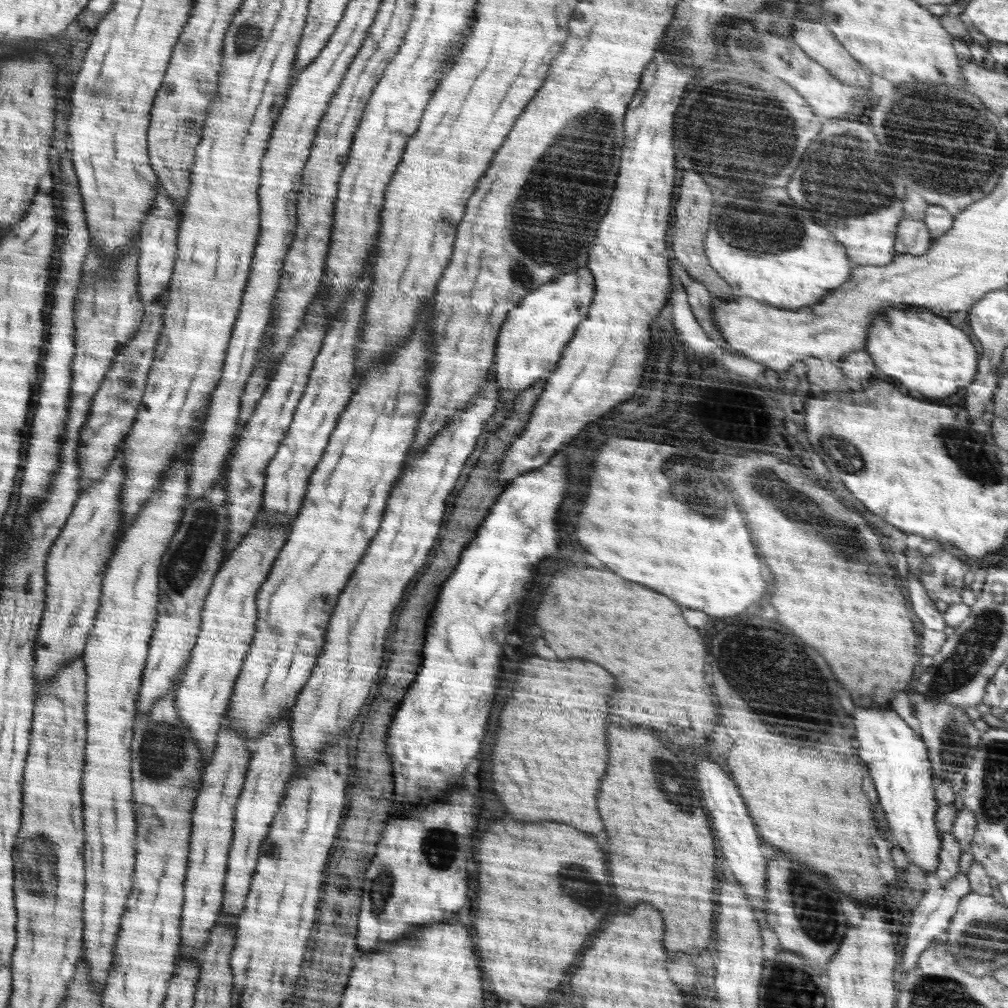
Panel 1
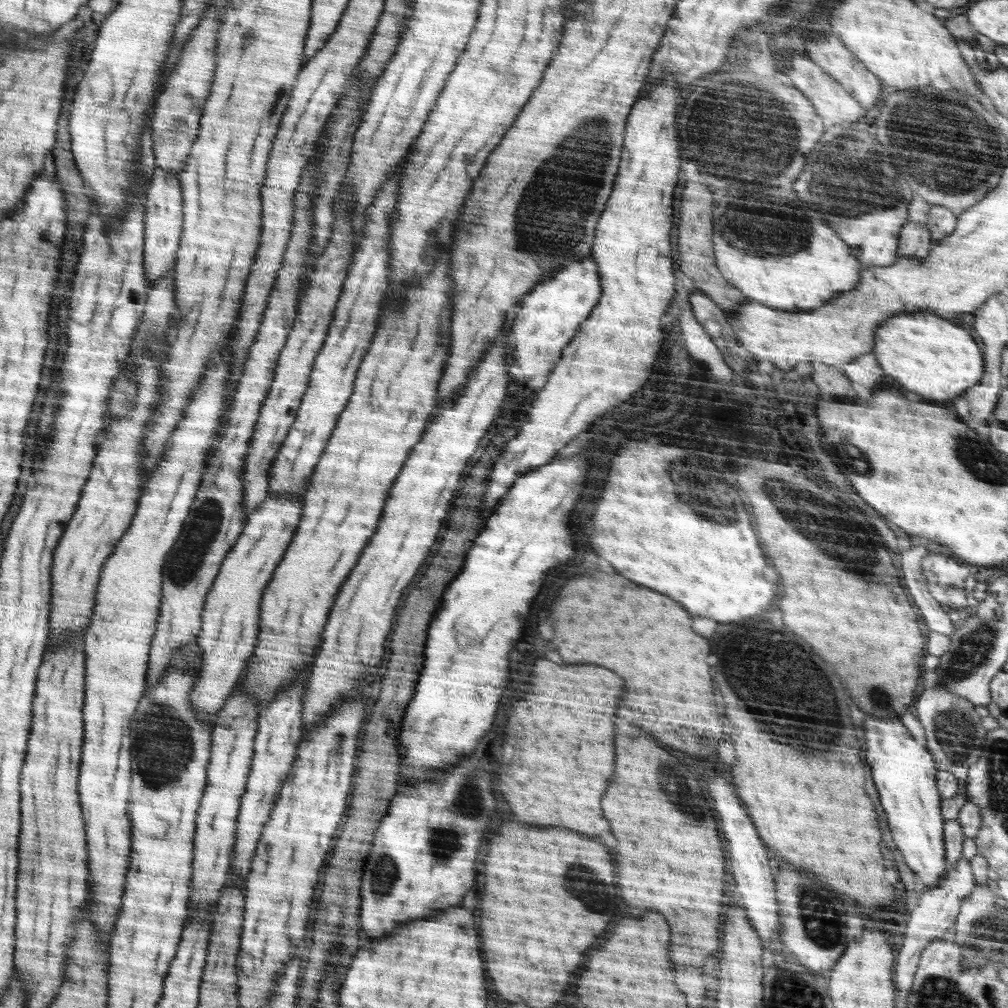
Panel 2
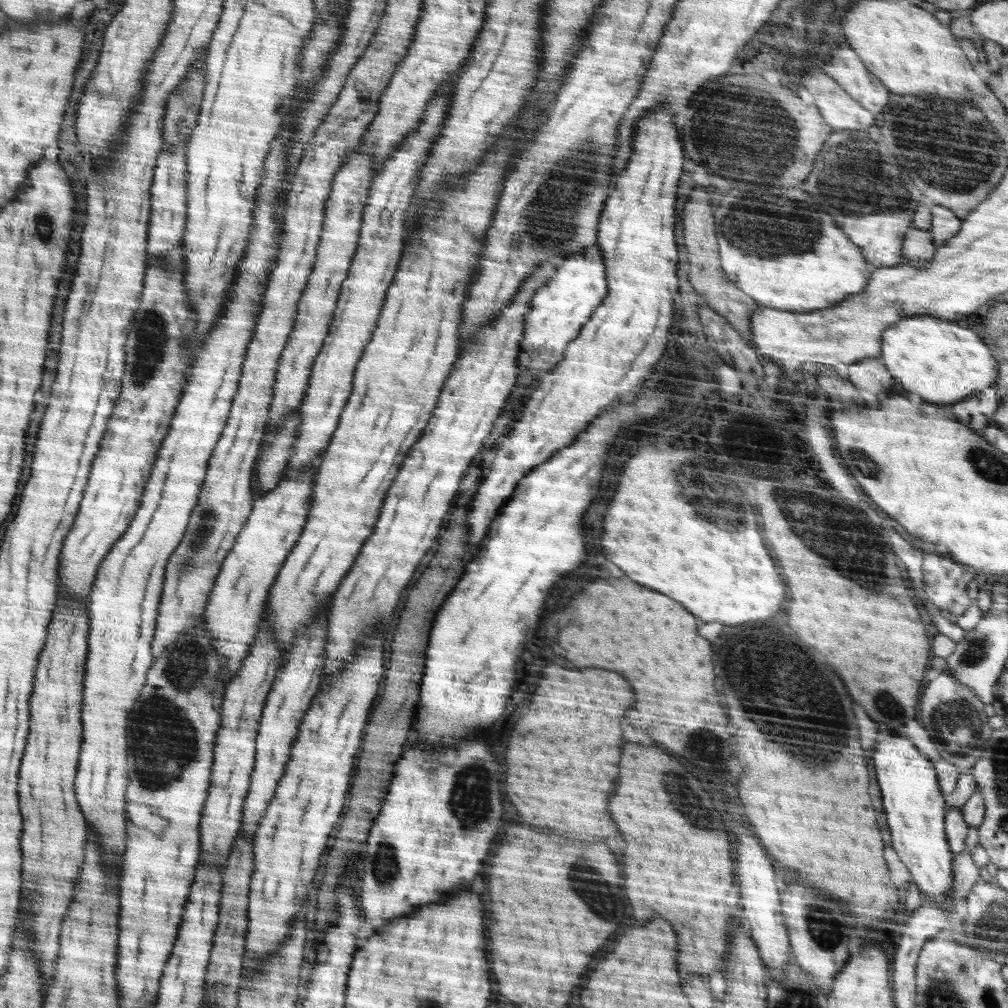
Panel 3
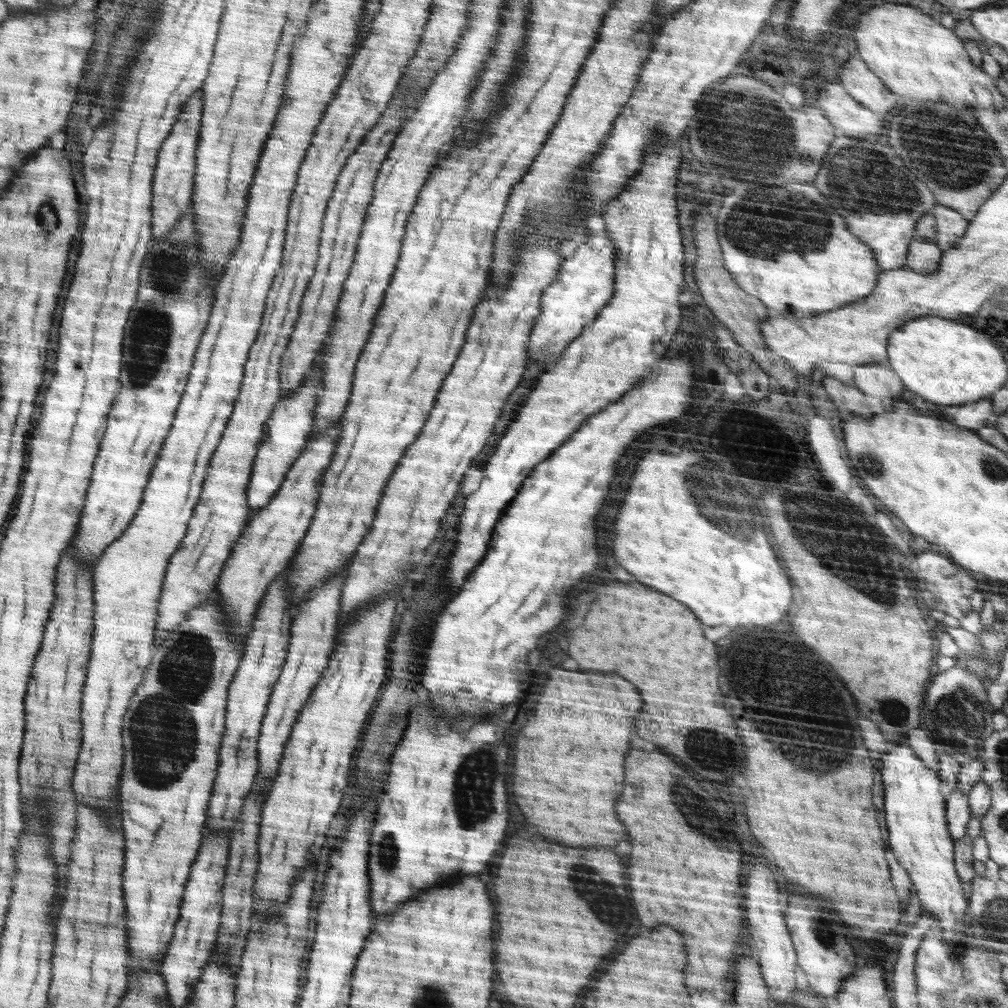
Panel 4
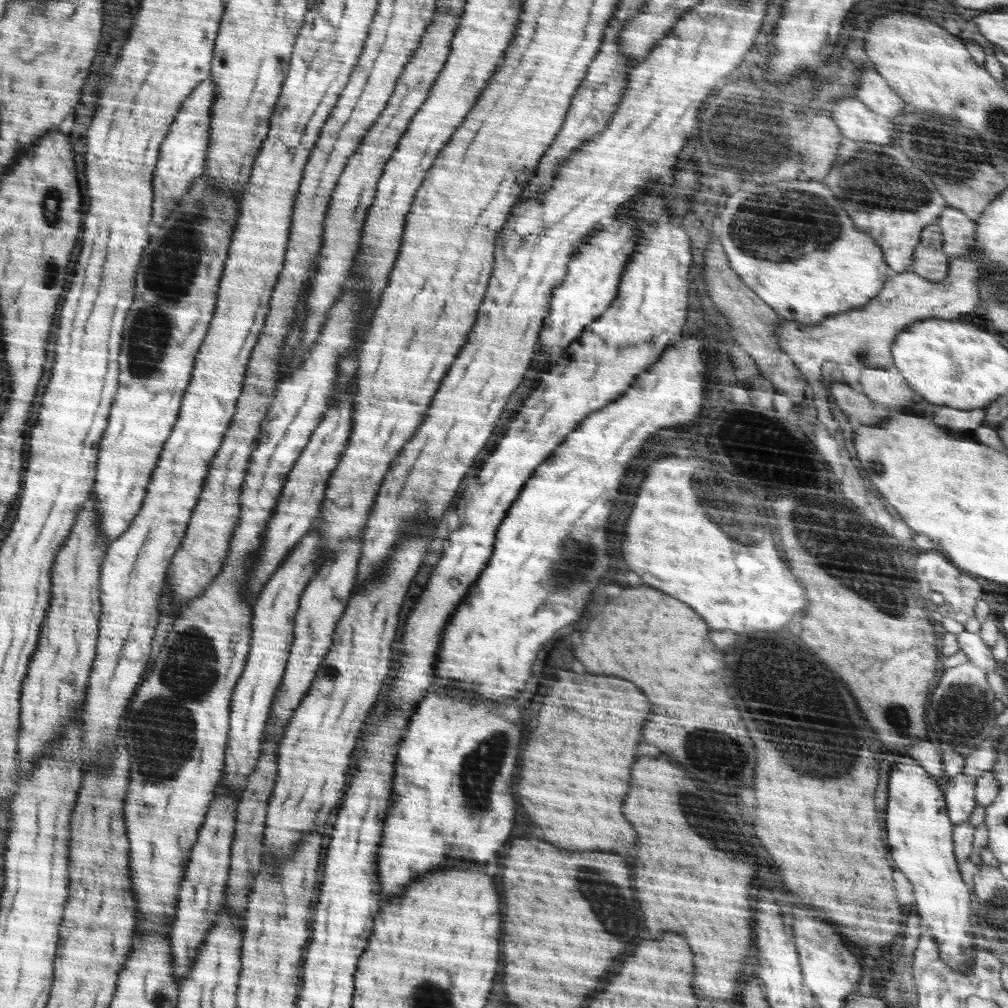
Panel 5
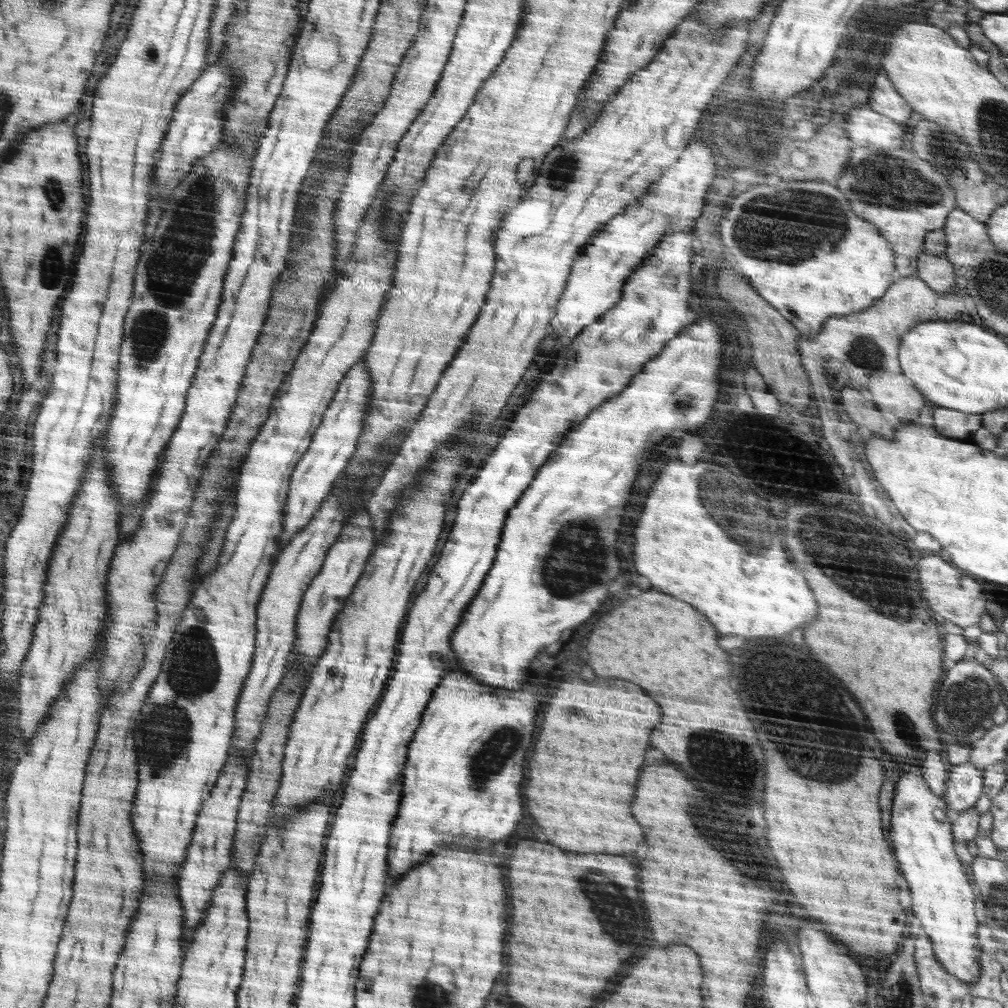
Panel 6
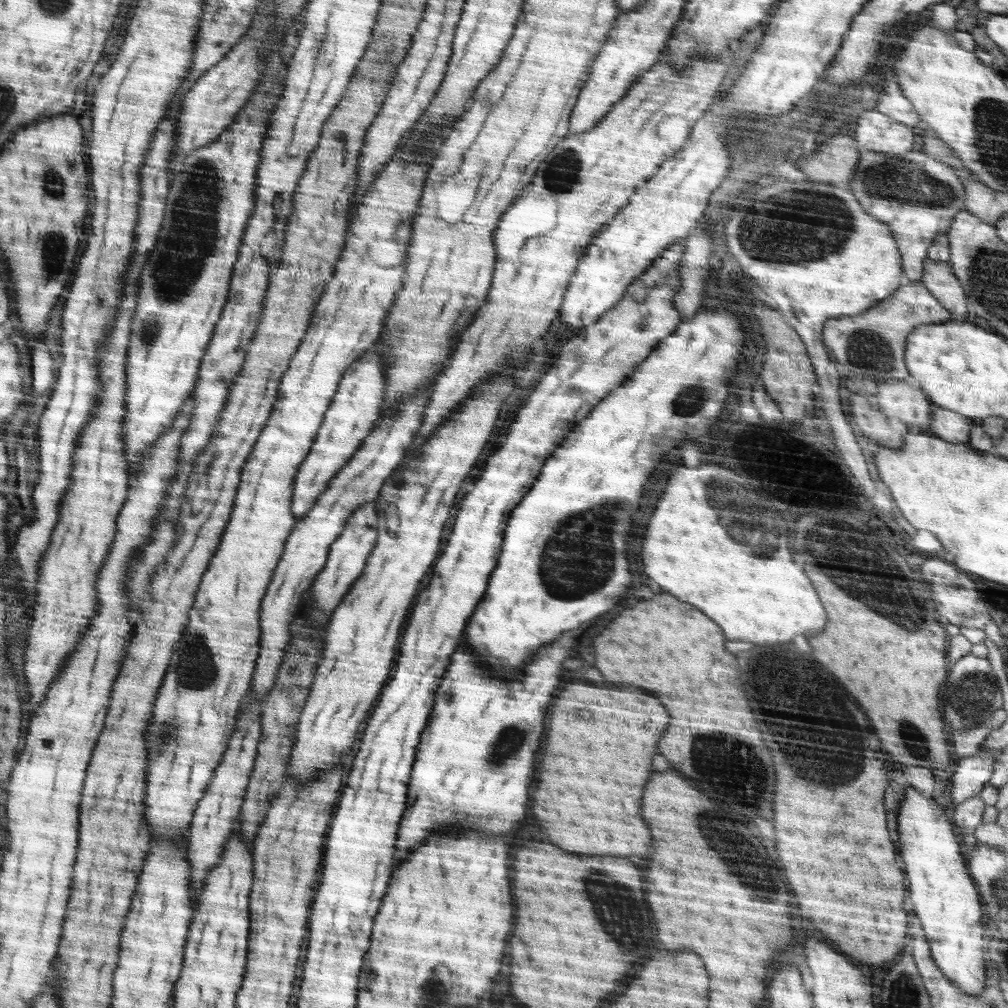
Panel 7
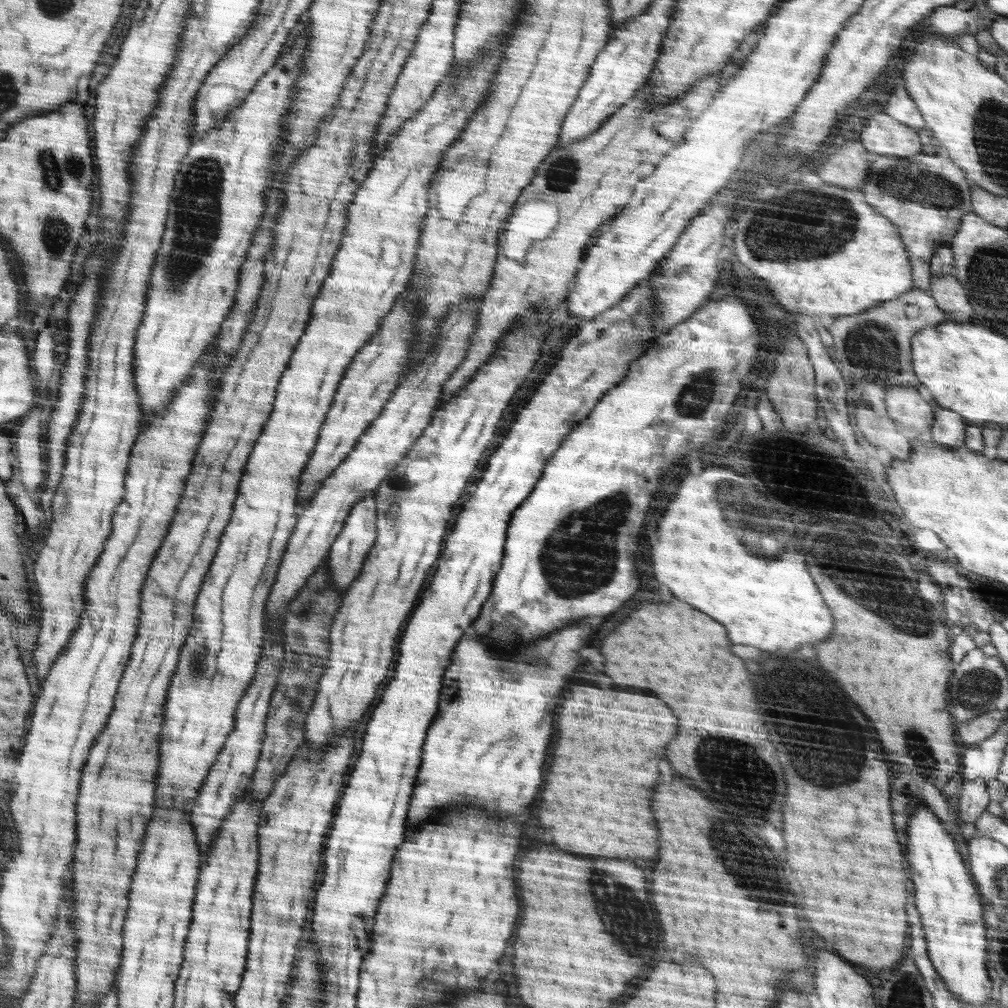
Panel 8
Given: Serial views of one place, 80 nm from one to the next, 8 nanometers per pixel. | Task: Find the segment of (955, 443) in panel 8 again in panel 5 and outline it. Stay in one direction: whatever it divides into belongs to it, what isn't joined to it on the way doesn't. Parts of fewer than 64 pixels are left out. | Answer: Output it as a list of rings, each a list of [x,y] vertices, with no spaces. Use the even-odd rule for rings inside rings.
[[[940,408],[934,414],[934,422],[951,433],[968,432],[976,430],[978,426],[985,424],[986,408],[960,410],[955,408]]]

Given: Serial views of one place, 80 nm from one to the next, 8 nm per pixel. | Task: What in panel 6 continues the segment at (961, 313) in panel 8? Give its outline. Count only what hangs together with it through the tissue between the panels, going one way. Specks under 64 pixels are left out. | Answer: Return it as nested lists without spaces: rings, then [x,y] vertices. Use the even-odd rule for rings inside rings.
[[[926,250],[918,255],[916,278],[938,294],[949,293],[959,283],[953,264],[945,256],[934,256],[928,254]]]

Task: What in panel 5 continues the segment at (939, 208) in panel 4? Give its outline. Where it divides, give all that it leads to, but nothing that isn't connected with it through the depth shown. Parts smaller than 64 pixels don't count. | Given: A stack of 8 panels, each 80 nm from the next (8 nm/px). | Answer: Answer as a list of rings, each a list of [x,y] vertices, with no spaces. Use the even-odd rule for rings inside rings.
[[[948,206],[940,216],[938,223],[943,240],[941,249],[949,259],[970,256],[972,252],[976,251],[977,221],[966,216],[961,209]]]

